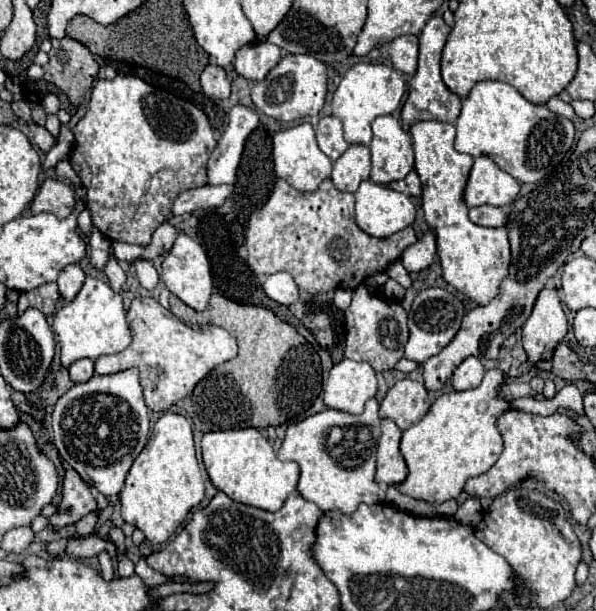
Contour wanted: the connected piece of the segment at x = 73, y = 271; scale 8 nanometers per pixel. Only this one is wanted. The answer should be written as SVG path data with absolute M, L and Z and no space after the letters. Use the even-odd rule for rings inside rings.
M78 264L66 266L58 276L58 288L60 288L62 298L72 300L80 292L84 280L86 280L86 276L84 276L84 272L82 272L82 268Z

